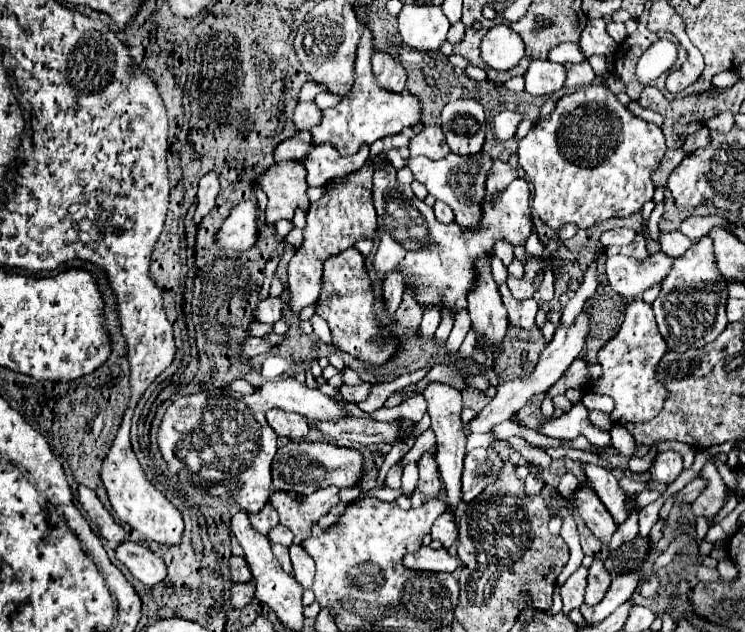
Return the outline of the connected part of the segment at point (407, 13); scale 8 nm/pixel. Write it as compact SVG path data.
M402 6L398 32L416 50L438 50L446 40L450 22L440 6Z

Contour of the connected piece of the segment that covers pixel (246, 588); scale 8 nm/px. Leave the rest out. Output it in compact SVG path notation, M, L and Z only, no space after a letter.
M234 584L230 592L232 592L232 596L230 596L232 608L244 608L254 598L250 584Z

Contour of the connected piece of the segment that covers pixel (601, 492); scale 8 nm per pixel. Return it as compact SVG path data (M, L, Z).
M584 462L582 464L582 472L586 474L592 490L598 494L598 498L602 500L602 504L608 508L608 512L612 514L612 518L622 524L628 516L628 508L626 508L626 500L634 496L630 494L624 494L620 488L618 488L618 480L614 476L612 470L608 468L602 468L598 464L588 464Z

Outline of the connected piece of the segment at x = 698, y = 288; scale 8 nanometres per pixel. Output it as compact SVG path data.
M702 236L700 242L692 244L686 254L674 260L672 272L664 278L662 290L654 300L652 308L656 312L658 330L672 352L686 352L690 348L702 348L712 342L728 324L726 318L726 286L720 284L714 250L708 236Z

